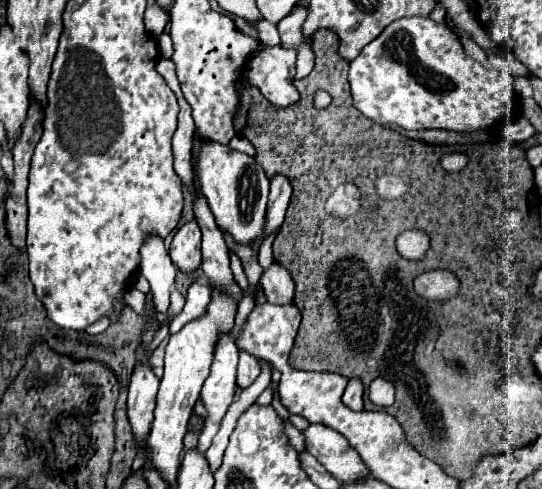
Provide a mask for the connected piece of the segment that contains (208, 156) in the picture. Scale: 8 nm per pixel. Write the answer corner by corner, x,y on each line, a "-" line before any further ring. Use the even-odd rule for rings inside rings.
194,133
192,137
192,163
198,175
200,191
206,197
216,223
220,229
232,233
234,241
240,245
256,239
264,229
264,211
268,201
268,177
254,157
232,151
228,145
206,141

